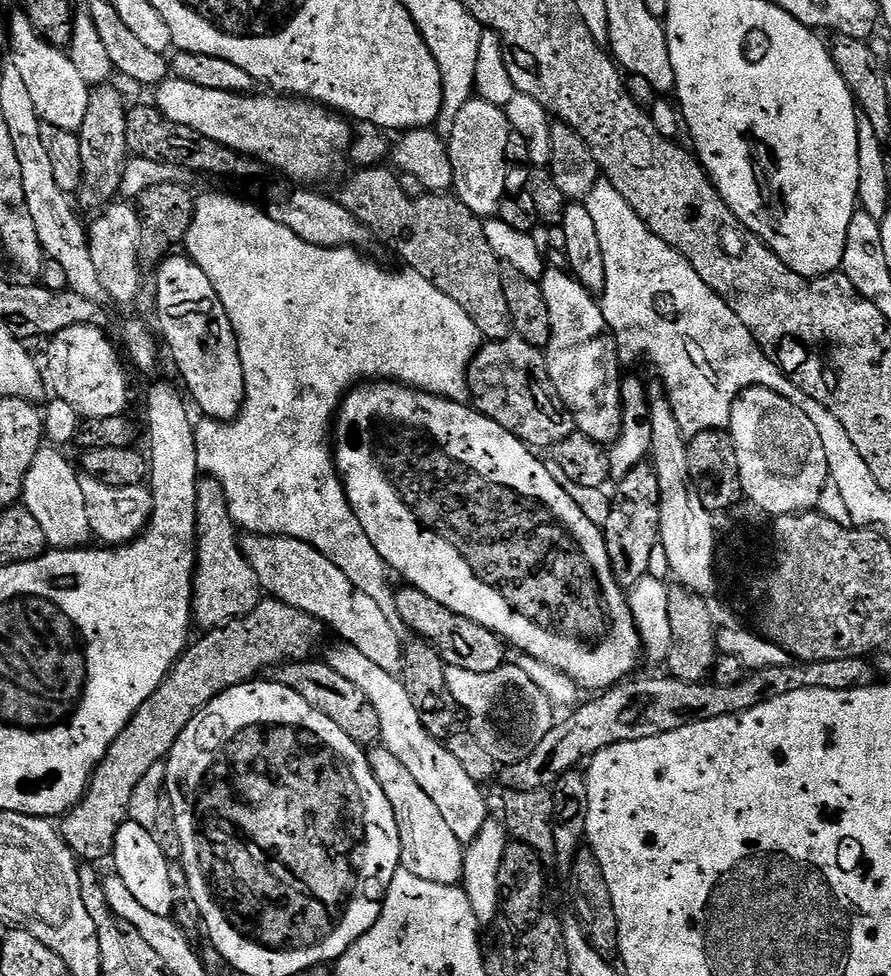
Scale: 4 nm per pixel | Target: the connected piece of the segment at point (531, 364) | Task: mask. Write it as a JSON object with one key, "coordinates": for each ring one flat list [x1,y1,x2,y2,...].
{"coordinates":[[513,334,508,340,493,340,479,349,468,366,466,388,470,396,472,392,471,403,476,411,498,422,498,426,517,436,522,443,529,446,537,446,536,444,551,446,556,441,564,439,566,429,562,421,552,420,551,414,544,412,544,388,540,383,545,383,545,372,545,353,539,347,527,344,520,336]]}

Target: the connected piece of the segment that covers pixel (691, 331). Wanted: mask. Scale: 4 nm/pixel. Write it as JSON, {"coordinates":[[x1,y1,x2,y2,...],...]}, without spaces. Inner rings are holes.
{"coordinates":[[600,178,593,186,592,191,586,197,586,207,590,218,594,218,594,230,598,230,598,238,602,246,603,266,604,266,604,287,601,291,602,295,602,316,610,328,614,337,613,341,616,345,617,356,621,363,636,362,646,356,650,363,657,366,663,380,666,398,673,410,673,414,678,422,680,431,685,437,691,438,704,431,712,429,727,429,732,416,732,403,736,401,736,397,741,392,745,392,748,388,765,388,766,390,774,390,782,398,786,398,794,406,798,406,808,416,813,418,821,415,822,409,818,402,814,402,809,396,798,386,794,386,794,382,790,382,785,376,784,371,774,363,768,355,758,346,756,339,750,334,750,330,746,330,746,326,742,326,742,322,734,314,734,310,730,310,730,306,718,293,712,292,710,286,706,286,706,282,702,282,702,278,698,278,698,274,694,270,694,266,690,266,690,262,678,250,674,250,666,242,662,242,662,238,658,238,651,230,642,222,642,218,636,211,632,209,626,202,626,198,622,198,622,194,618,194,618,190,613,186,612,181,607,178]]}

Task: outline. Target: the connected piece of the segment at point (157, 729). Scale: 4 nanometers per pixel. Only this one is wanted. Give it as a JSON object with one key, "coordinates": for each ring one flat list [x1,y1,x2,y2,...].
{"coordinates":[[275,598,261,599,260,604,254,610,250,610,248,616,240,616,229,624,222,624,218,628,205,631,204,637,196,645,193,643,176,661,172,671,160,684,160,689,132,715,131,722,109,745,106,754,97,764,95,772,92,773,92,779,88,781,88,787,80,797,80,803,75,808,68,809,59,821,60,832,64,835,65,842,84,859,84,862,107,861,111,857,118,830,129,819,128,807,132,804,132,795,135,794,140,779,159,760,161,763,167,757,174,742,180,737,185,726,196,717,196,713,205,708,218,694,234,686,249,683,285,662,309,659,323,632,326,632,325,625,313,616,300,612,297,608,291,608,289,604,283,604]]}

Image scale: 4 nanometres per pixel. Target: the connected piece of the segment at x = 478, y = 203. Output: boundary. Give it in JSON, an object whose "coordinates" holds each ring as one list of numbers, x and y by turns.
{"coordinates":[[473,98,450,124,452,133,446,136,448,160,452,163,455,195,479,218,492,218,499,213,504,193,504,151,508,148,510,125,507,111,481,98]]}

